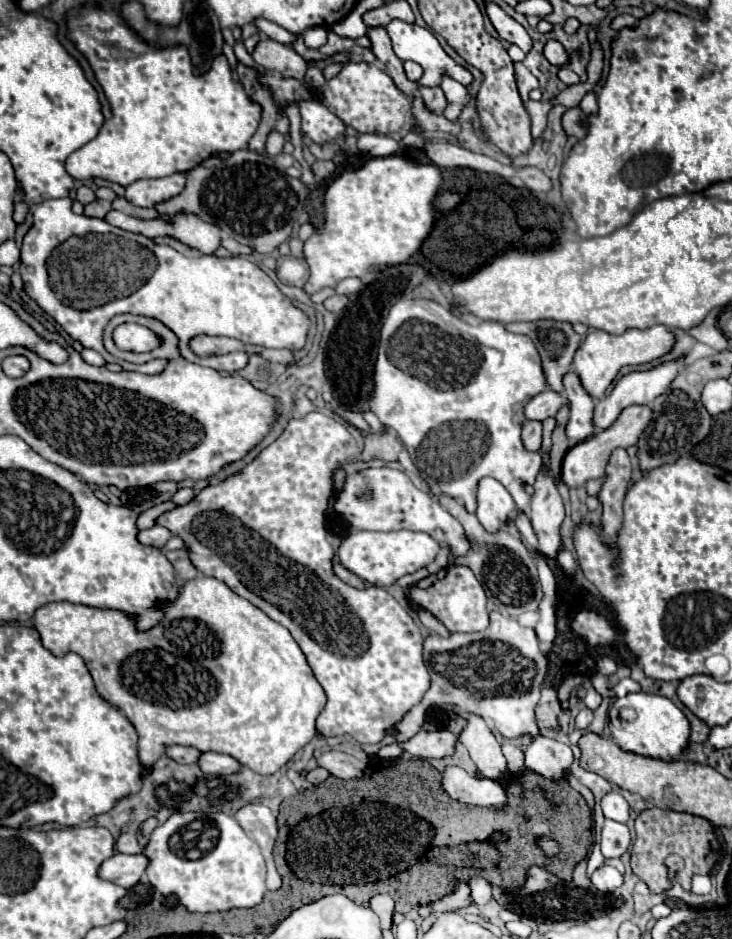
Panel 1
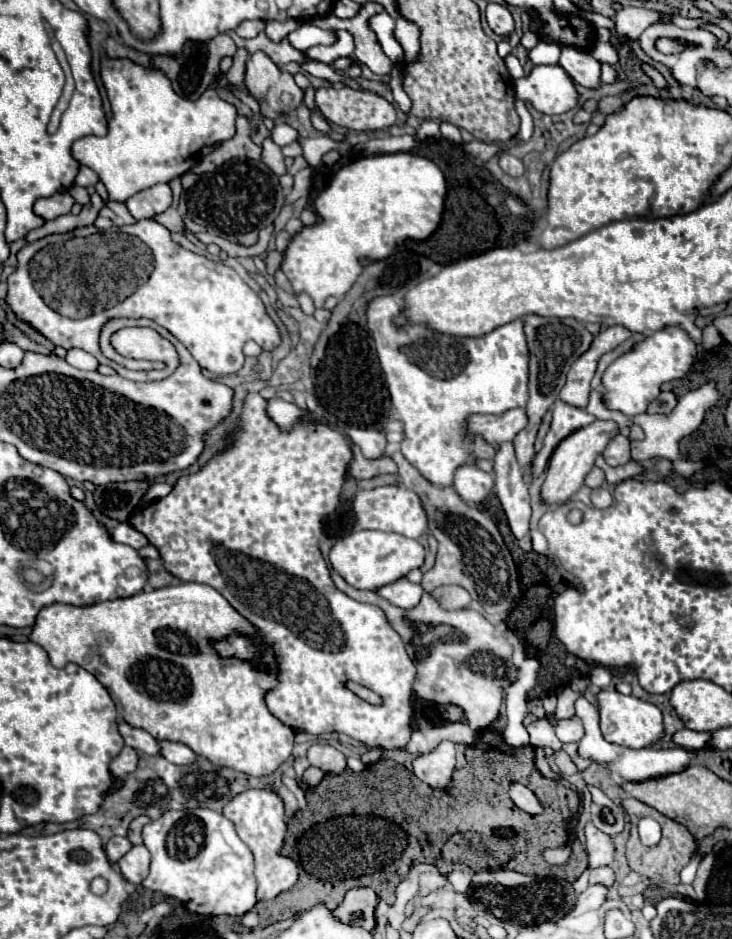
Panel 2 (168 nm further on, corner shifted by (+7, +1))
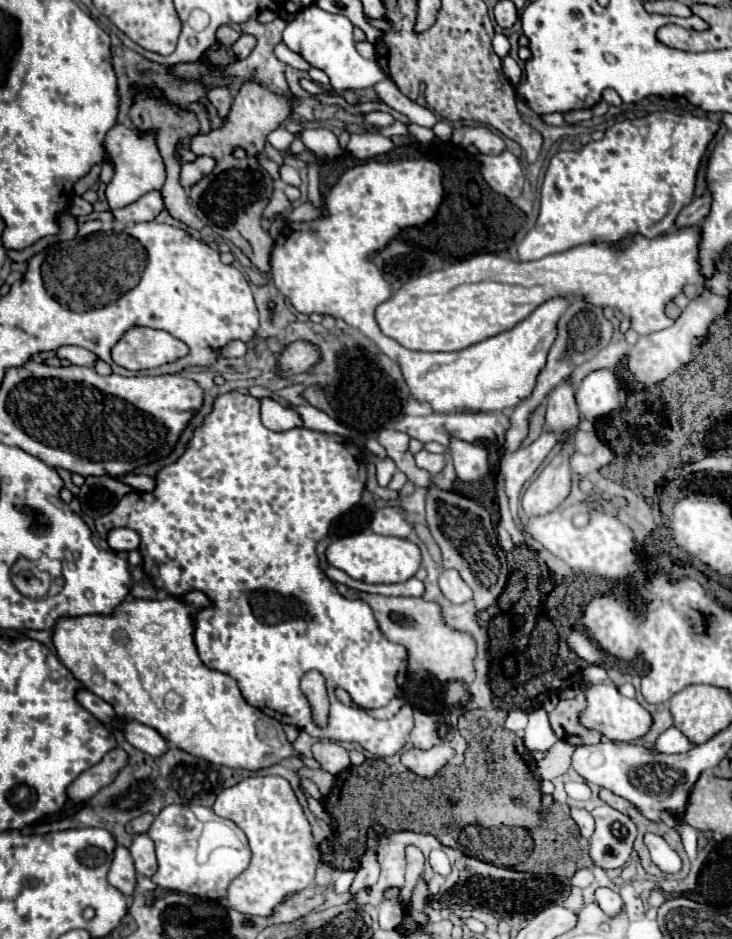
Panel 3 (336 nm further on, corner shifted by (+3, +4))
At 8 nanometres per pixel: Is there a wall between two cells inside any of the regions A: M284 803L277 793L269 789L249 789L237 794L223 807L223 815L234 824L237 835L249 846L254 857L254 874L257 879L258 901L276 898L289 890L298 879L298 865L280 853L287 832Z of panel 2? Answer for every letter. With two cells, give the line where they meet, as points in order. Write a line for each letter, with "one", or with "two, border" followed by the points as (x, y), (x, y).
A: one

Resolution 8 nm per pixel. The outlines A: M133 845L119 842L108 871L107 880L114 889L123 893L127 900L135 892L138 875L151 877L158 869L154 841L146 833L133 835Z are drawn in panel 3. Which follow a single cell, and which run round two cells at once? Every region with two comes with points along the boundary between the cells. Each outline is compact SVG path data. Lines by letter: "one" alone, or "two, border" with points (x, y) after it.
A: two, border (127, 845), (126, 847), (132, 859), (134, 869), (138, 874)

